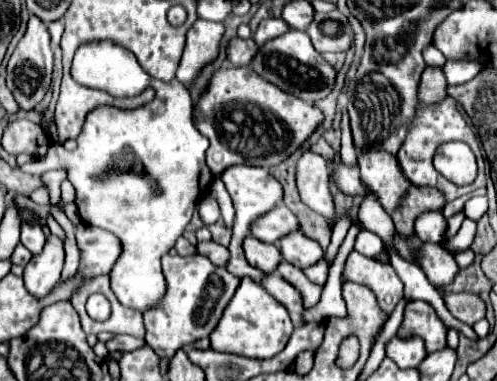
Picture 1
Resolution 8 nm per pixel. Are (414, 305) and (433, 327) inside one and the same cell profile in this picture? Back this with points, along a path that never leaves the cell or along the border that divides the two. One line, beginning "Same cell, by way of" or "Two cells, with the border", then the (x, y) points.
Same cell, by way of (432, 316)

